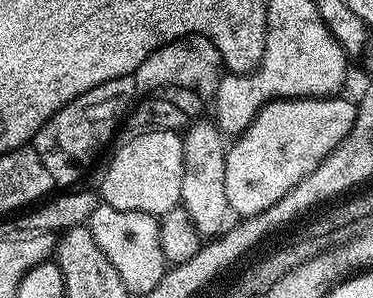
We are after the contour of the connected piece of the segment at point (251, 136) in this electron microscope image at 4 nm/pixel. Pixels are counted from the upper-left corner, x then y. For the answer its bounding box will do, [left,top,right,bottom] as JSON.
[223,96,357,218]

